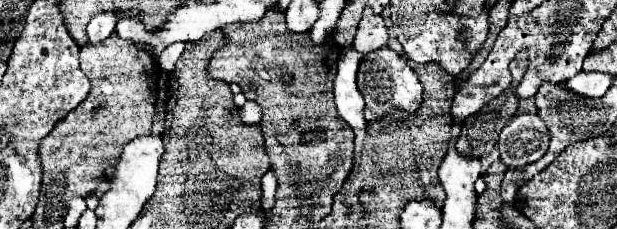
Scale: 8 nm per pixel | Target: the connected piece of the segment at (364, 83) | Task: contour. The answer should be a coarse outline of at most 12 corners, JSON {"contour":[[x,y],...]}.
{"contour":[[388,46],[358,70],[368,122],[416,114],[424,92]]}

